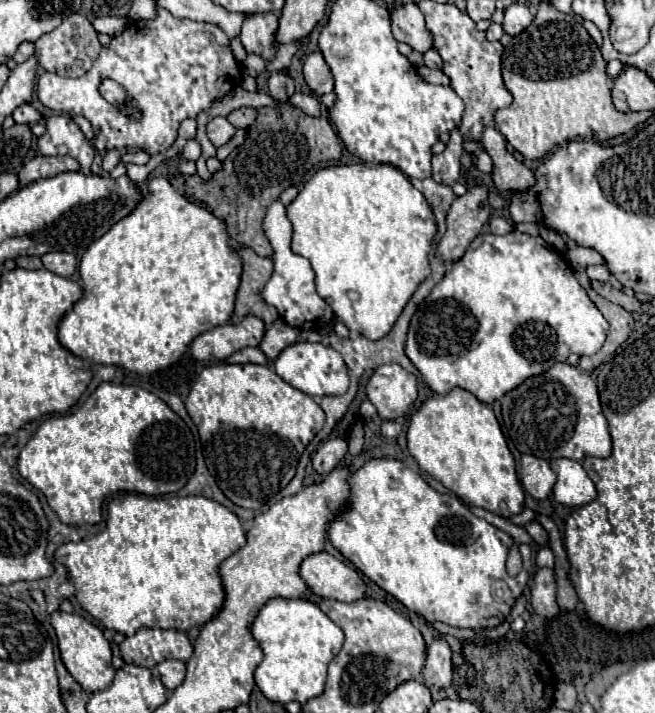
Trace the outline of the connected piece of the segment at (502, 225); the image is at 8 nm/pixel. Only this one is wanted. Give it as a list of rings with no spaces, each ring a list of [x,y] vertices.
[[[490,217],[488,229],[490,229],[492,233],[496,233],[496,235],[506,235],[506,233],[510,233],[510,231],[514,229],[514,225],[508,223],[504,217]]]

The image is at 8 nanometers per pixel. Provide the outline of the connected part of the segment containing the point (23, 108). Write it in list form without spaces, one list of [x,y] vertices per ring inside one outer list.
[[[24,103],[24,105],[20,105],[14,113],[12,113],[12,117],[14,117],[14,121],[16,123],[26,123],[26,125],[34,125],[34,123],[40,123],[42,119],[44,119],[44,115],[34,107],[34,105],[30,105],[30,103]]]

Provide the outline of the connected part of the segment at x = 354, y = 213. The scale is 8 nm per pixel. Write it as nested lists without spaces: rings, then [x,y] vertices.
[[[332,165],[312,175],[286,207],[286,215],[294,225],[290,247],[312,263],[318,295],[332,307],[336,319],[372,341],[384,337],[416,287],[430,275],[428,253],[436,235],[436,221],[424,195],[392,165]]]

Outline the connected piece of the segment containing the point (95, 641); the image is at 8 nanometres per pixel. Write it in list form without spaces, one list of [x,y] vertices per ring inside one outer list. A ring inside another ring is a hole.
[[[54,611],[50,615],[50,623],[58,637],[58,649],[60,649],[64,667],[78,681],[78,685],[86,693],[96,693],[106,689],[114,679],[114,667],[112,667],[112,649],[106,637],[102,635],[102,631],[90,621],[86,621],[84,617],[74,613],[64,613],[64,611]]]

